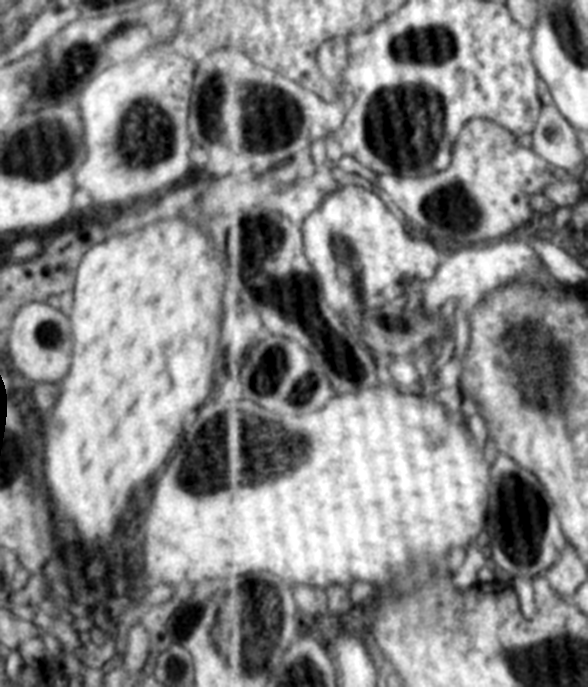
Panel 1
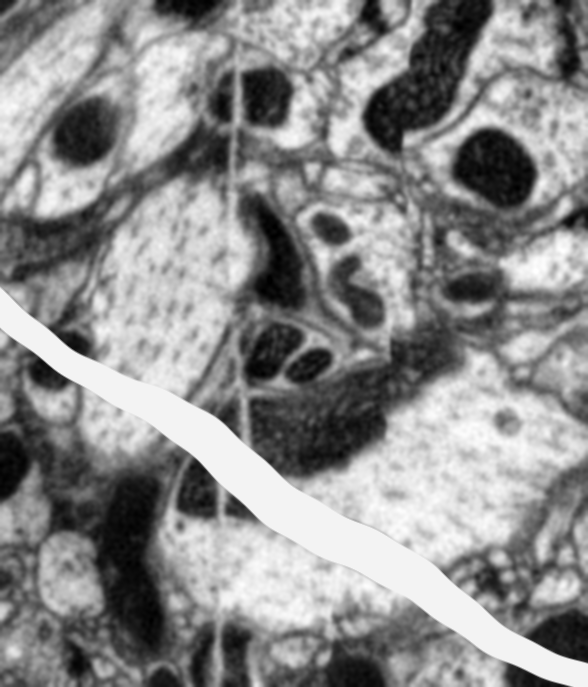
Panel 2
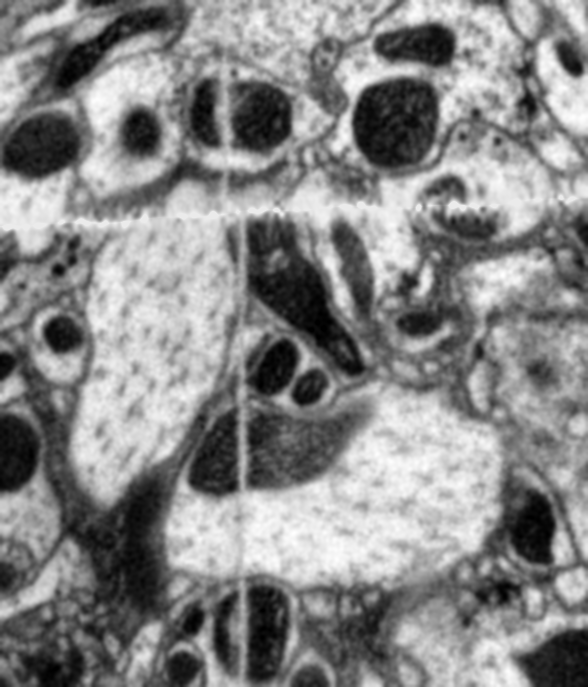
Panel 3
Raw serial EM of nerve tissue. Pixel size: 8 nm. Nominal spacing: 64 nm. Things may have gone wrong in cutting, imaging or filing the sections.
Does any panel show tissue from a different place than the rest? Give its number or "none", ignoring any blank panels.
none

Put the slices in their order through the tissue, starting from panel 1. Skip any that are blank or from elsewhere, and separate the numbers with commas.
1, 3, 2

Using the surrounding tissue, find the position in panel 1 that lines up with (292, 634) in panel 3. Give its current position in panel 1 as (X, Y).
(283, 635)

